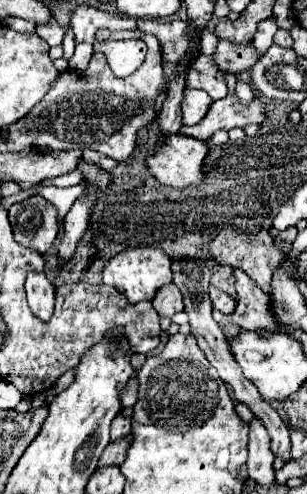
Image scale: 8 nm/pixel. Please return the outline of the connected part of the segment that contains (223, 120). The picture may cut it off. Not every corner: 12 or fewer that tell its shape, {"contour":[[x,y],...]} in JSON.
{"contour":[[238,96],[212,102],[208,116],[180,134],[208,140],[216,130],[244,128],[264,120],[258,98]]}

